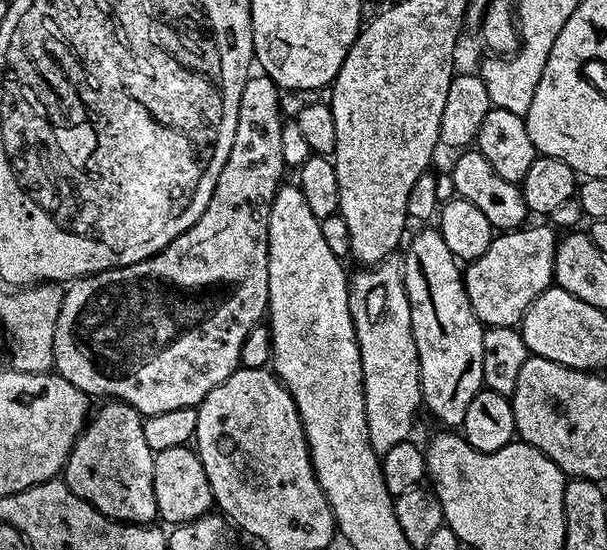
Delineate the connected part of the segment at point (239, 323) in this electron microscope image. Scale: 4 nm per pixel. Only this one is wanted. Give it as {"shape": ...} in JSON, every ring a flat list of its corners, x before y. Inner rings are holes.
{"shape":[[256,75,249,76,248,82,242,87,242,99,238,103,238,127,234,131,234,143,230,147,230,155,226,159,226,163,218,175,218,183,214,187,214,195,210,195,210,203,206,207,206,211,202,211,200,218,198,218,185,233,178,235,178,239,174,239,165,249,158,251,152,257,142,259,138,263,130,263,121,269,104,269,100,273,89,273,86,277,77,277,64,289,64,298,61,301,61,313,58,315,57,327,54,330,54,369,55,372,60,374,62,379,74,383,74,387,78,387,81,393,87,393,89,398,96,399,96,397,104,397,100,399,123,401,124,404,137,409,145,418,162,415,163,412,177,411,179,408,196,409,206,399,206,395,210,395,210,391,214,391,214,387,218,387,218,383,222,383,226,380,235,369,241,368,240,352,242,351,242,347,246,343,248,336,251,335,253,329,257,328,266,317,266,310,268,308,268,216,272,210,272,201,276,197,276,193,279,191,282,182,285,180,284,172,286,172,284,156,282,155,282,131,284,130,284,122,286,120,285,114,280,114,280,96,282,96,282,93,267,75,259,76,260,77,256,77]]}

